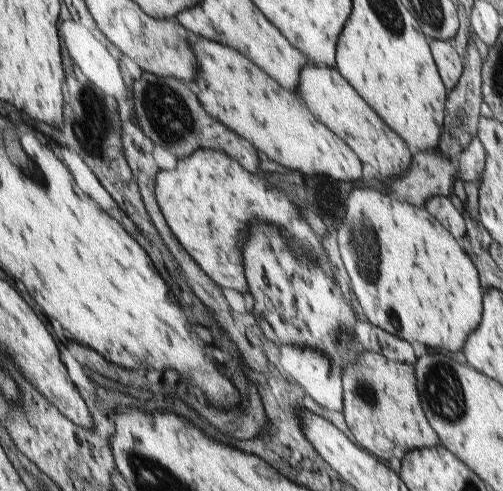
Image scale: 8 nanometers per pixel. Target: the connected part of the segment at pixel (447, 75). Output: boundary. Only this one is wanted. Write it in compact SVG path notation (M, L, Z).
M430 39L429 47L444 86L453 90L464 72L464 59L454 50L450 40Z

